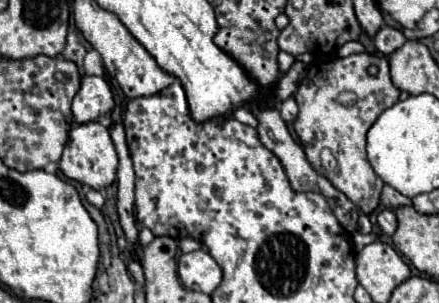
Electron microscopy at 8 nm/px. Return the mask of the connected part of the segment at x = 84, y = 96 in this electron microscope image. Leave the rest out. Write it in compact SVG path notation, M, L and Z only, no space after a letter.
M83 76L71 110L77 124L93 122L113 108L113 94L101 76Z

